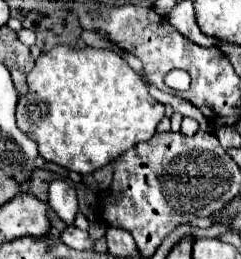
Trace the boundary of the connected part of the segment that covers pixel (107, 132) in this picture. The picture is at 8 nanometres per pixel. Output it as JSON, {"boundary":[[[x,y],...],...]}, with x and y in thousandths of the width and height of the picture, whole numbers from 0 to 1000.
{"boundary":[[[237,174],[212,197],[170,205],[137,274],[112,290],[112,328],[112,367],[79,375],[71,398],[71,490],[154,552],[162,598],[187,622],[220,622],[336,676],[369,676],[436,645],[577,544],[627,537],[651,475],[685,444],[685,413],[618,367],[602,313],[502,212],[444,189],[303,189],[278,174]]]}

